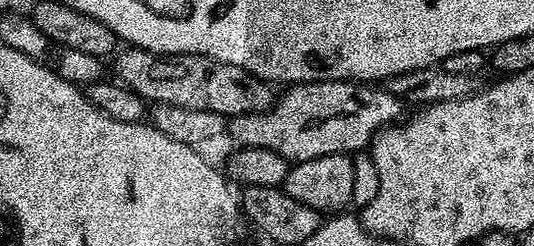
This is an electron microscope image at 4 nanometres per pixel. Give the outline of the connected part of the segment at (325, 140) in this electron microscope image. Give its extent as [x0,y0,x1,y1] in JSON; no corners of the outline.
[229,81,404,162]

